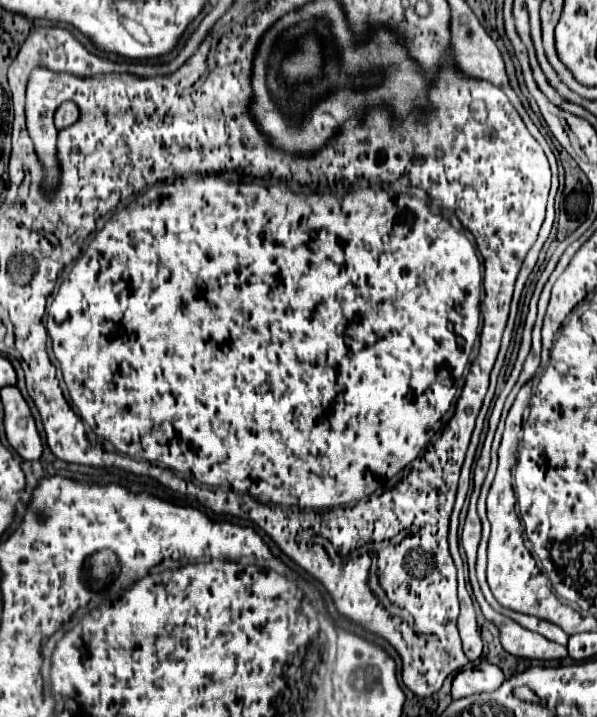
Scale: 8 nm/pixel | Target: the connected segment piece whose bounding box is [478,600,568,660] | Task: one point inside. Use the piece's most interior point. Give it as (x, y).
(517, 640)

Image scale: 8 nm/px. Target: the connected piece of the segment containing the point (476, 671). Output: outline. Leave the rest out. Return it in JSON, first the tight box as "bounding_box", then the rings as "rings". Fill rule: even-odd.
{"bounding_box":[452,664,504,700],"rings":[[[494,664],[468,666],[452,680],[452,698],[460,700],[478,692],[494,692],[504,682],[504,674]]]}

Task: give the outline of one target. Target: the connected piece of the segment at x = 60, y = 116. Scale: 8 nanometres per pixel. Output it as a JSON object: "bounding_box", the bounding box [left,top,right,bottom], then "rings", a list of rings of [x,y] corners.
{"bounding_box":[54,102,80,130],"rings":[[[64,102],[64,104],[56,110],[54,122],[56,122],[56,128],[62,130],[62,128],[68,128],[70,124],[74,124],[78,118],[80,118],[80,108],[78,108],[78,104],[74,104],[74,102]]]}

